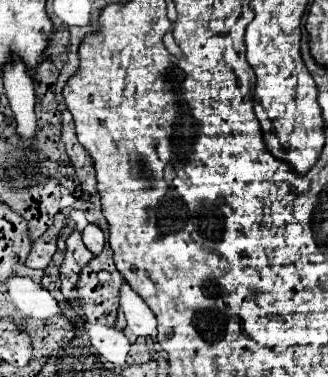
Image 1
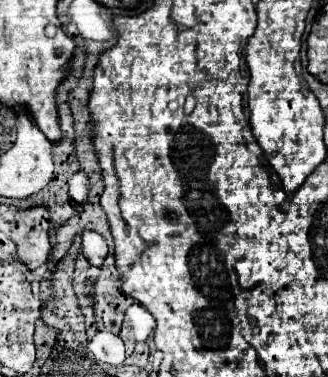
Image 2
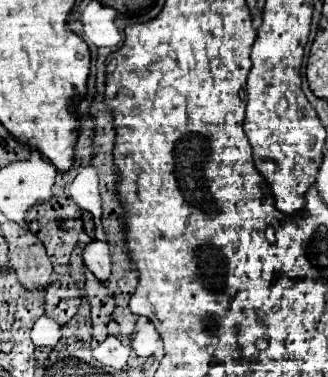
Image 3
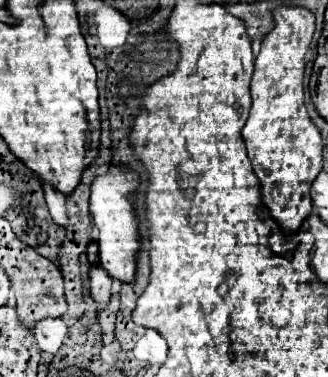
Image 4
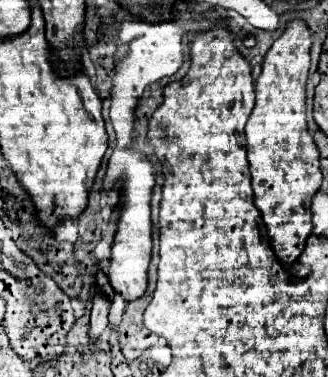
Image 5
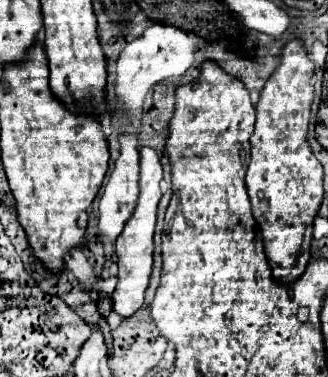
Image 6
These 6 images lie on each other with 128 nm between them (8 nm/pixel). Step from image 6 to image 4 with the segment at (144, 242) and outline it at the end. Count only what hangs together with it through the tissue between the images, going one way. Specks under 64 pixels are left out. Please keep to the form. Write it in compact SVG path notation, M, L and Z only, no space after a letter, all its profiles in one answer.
M108 168L108 172L94 180L90 194L90 216L94 226L98 228L98 244L100 244L100 264L108 270L108 274L120 282L132 282L136 272L136 252L138 244L138 222L134 216L134 206L130 202L130 194L138 186L138 174L120 172L120 168Z

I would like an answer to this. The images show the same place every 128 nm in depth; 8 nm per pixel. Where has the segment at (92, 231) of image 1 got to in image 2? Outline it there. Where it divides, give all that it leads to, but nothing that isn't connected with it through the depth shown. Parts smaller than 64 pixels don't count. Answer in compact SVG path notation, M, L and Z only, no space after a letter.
M84 230L82 232L82 254L92 266L100 266L108 254L108 244L98 232Z

